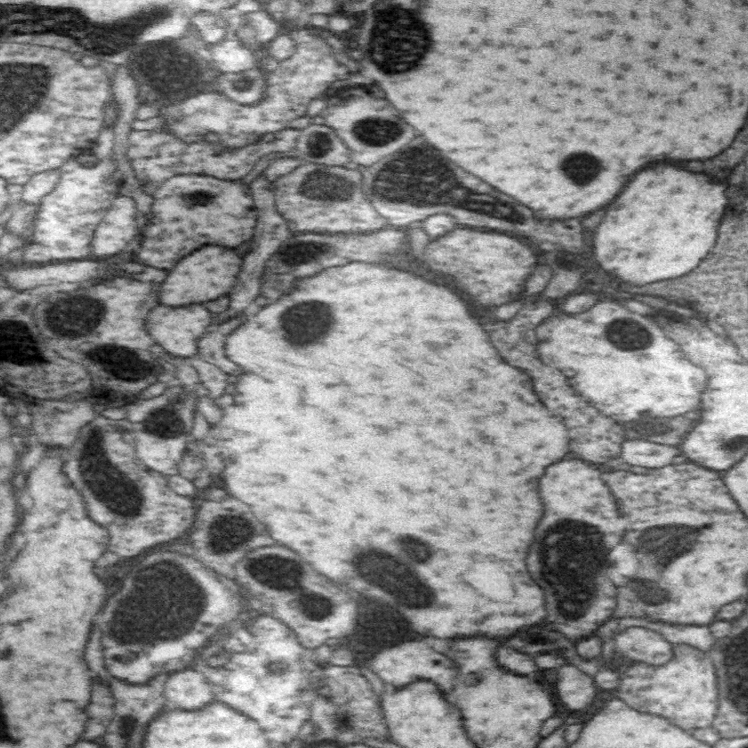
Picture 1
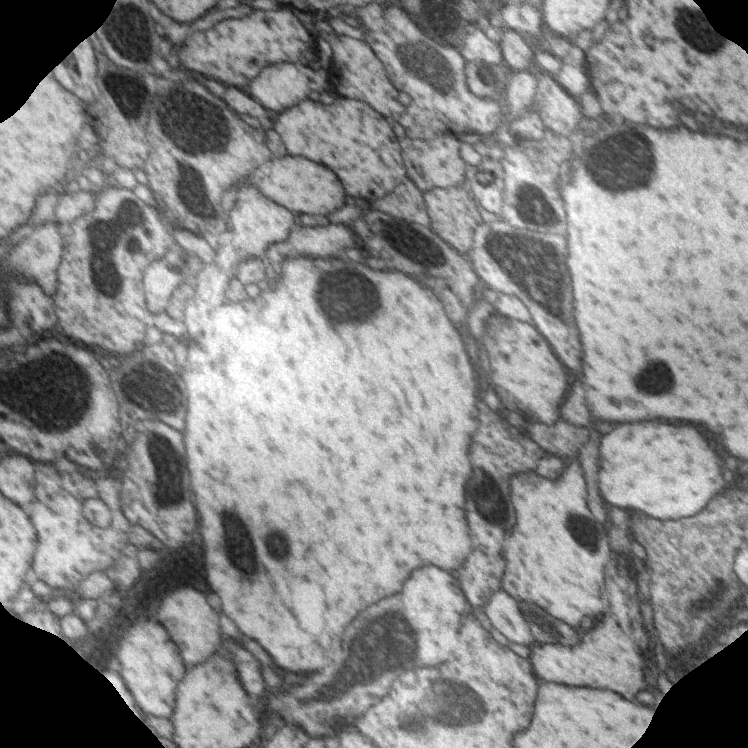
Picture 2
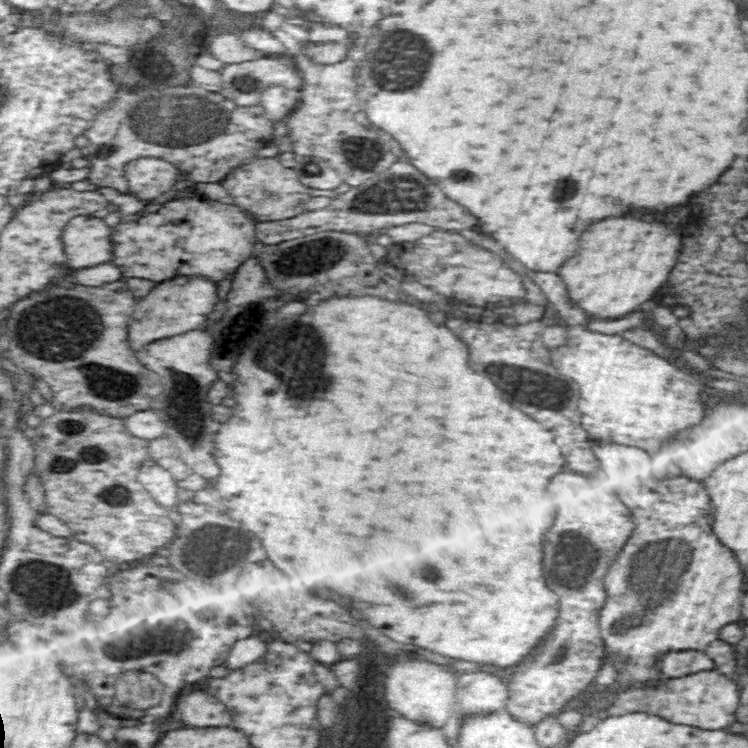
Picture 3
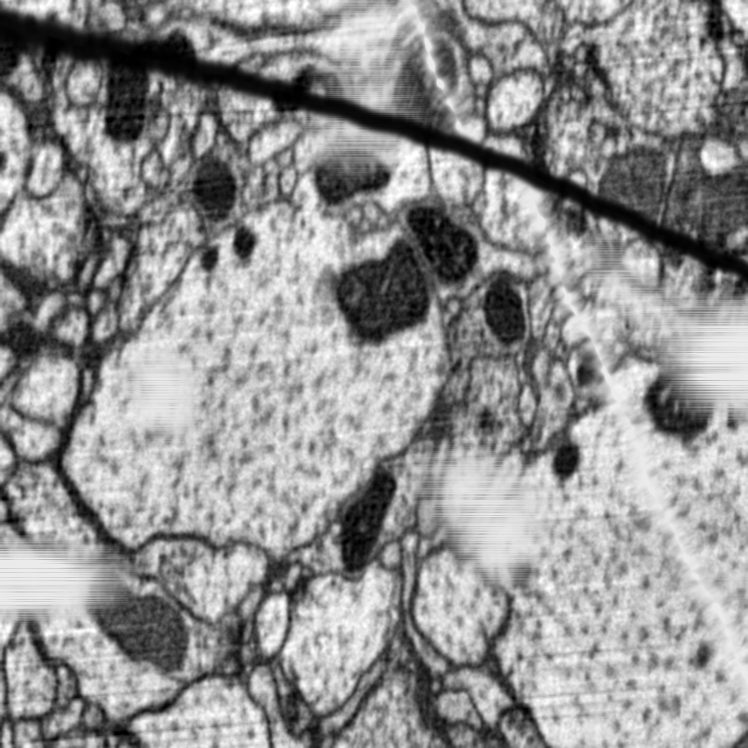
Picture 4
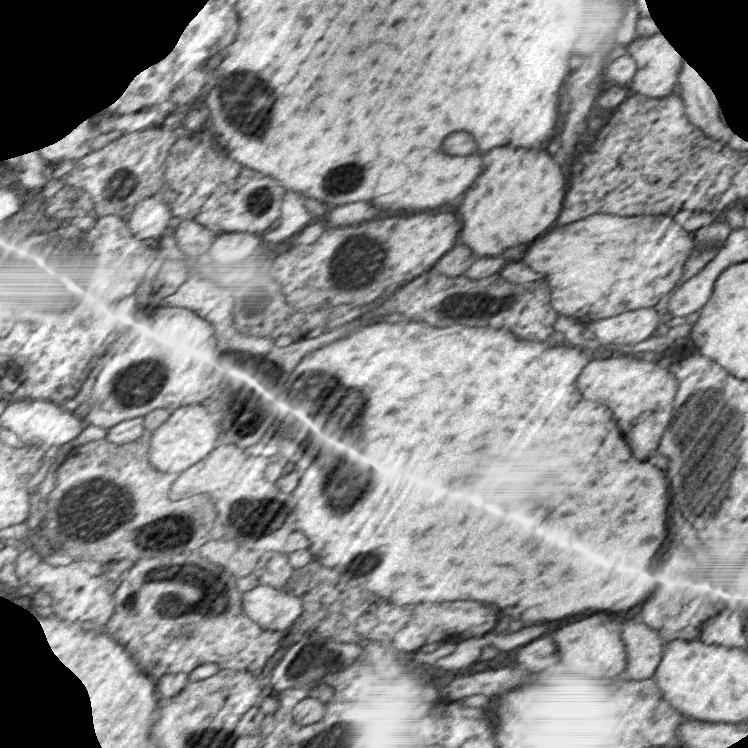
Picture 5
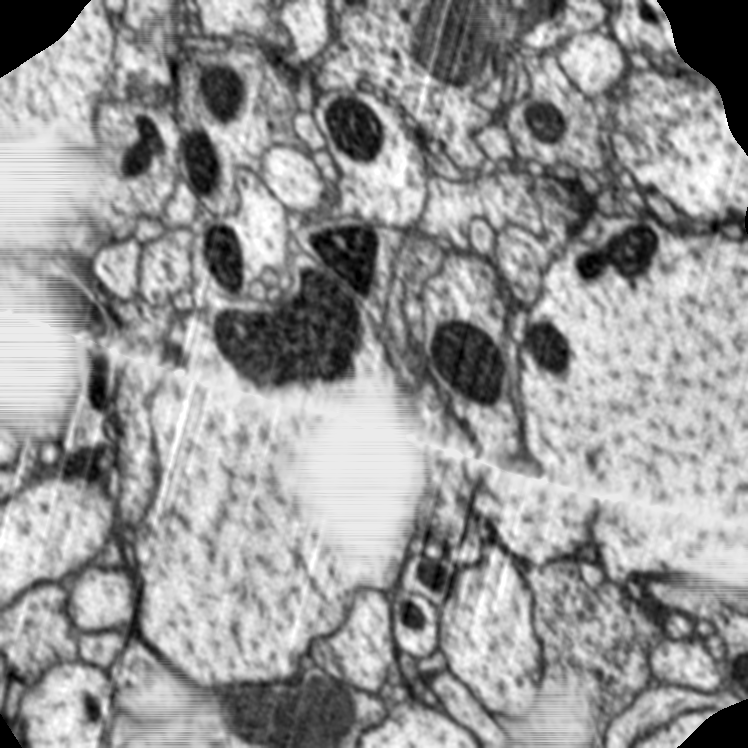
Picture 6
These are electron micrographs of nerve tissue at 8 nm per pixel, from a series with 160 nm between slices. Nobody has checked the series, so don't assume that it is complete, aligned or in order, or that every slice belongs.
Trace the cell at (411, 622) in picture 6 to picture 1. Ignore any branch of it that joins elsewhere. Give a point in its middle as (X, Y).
(644, 454)

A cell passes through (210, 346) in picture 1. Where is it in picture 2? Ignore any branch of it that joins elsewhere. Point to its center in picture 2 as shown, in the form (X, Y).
(331, 241)

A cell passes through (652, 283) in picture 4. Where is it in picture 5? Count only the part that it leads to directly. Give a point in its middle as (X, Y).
(151, 217)

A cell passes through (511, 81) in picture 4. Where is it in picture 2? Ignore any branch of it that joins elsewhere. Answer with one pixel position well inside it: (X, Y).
(277, 87)

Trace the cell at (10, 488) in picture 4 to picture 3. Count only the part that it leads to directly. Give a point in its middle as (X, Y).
(594, 524)

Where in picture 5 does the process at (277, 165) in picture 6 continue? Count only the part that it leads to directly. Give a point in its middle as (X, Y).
(191, 434)

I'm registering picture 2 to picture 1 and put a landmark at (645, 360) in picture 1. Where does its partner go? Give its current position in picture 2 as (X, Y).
(577, 554)

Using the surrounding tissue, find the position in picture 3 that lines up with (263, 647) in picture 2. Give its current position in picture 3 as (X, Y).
(492, 645)

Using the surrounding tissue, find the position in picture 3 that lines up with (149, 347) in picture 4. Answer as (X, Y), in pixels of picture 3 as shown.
(372, 605)

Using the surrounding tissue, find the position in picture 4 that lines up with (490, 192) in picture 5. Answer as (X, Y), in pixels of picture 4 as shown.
(458, 573)

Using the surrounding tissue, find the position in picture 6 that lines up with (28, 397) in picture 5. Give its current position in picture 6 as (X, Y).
(340, 21)

